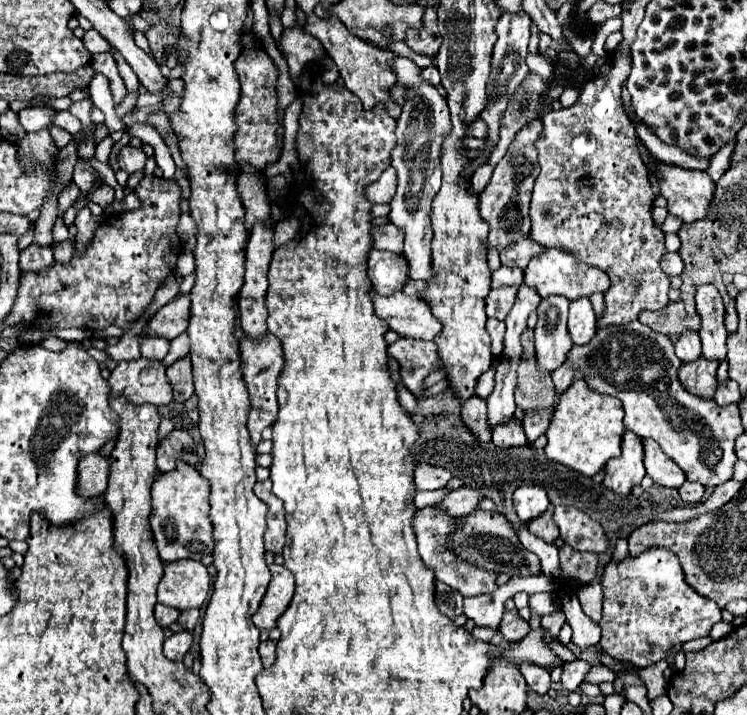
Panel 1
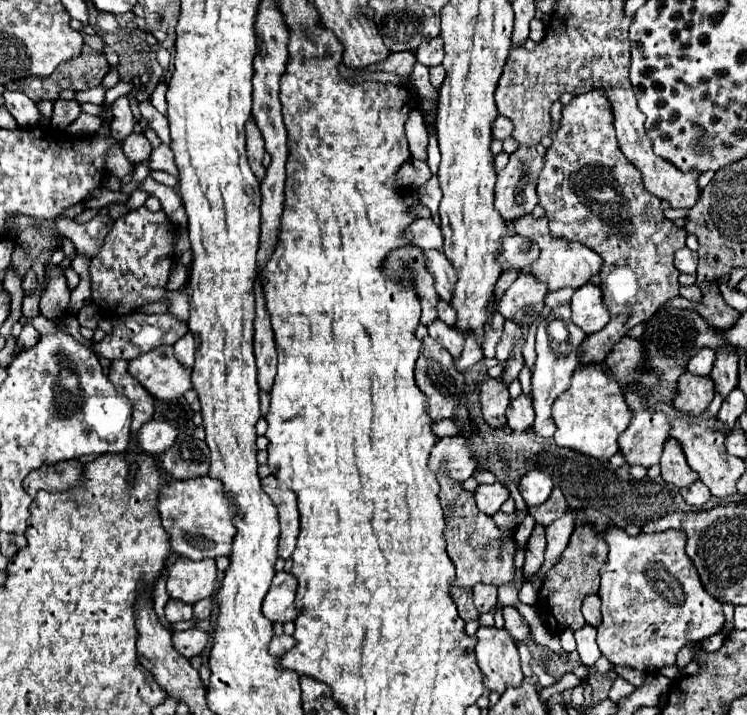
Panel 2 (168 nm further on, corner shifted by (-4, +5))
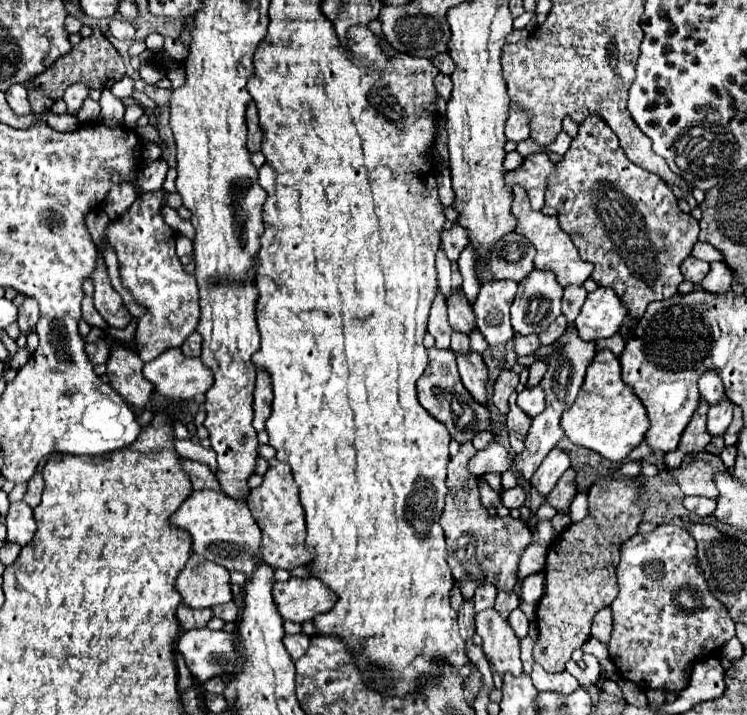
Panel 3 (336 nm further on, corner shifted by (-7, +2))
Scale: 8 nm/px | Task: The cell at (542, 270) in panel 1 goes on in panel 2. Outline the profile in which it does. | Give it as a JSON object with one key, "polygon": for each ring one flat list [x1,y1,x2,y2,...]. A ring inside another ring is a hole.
{"polygon":[[523,215,523,217,519,217,519,219,513,219,511,225,513,225,513,231,515,231,517,235,531,237,531,239,539,245,541,255,539,255,539,259,531,265,531,273,533,273,539,281,545,281,545,283,549,285,549,291,557,291,557,289,563,289,563,287,573,287,573,289,577,289,577,287,585,285,585,283,589,281,589,277,597,275,599,269,601,269,601,265,603,265,603,259,601,259,595,251,583,247,581,243,571,243,571,241,567,241,567,239,563,239,563,237,551,237,551,235,549,235,551,231,549,231,547,219,543,219,543,217,535,219,533,215]]}

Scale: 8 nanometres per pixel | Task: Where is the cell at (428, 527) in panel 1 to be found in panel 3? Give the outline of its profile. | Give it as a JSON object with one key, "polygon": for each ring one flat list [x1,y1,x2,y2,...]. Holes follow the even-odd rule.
{"polygon":[[466,442,460,446,460,452,448,462,448,494,440,522,448,544,448,564,464,598,472,598,474,590,484,582,494,584,496,590,512,592,514,584,518,582,520,556,532,542,532,534,522,520,514,520,510,516,492,518,480,504,476,476,466,470,466,462,474,456,474,452,476,448,472,446,472,442]]}

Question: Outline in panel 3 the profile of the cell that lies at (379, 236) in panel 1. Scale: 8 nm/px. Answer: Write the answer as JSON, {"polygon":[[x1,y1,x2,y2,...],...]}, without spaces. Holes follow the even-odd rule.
{"polygon":[[452,226,450,230,440,232,440,248,446,252,450,262,458,260,464,246,466,246,466,230,462,230,462,226]]}

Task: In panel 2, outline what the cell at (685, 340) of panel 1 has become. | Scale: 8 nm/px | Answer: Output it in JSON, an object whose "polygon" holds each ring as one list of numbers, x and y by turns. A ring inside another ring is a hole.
{"polygon":[[701,349,691,361,689,361,689,371,693,375,699,375,699,377,707,377,711,373,711,367,715,363,715,351,709,351,709,349]]}

